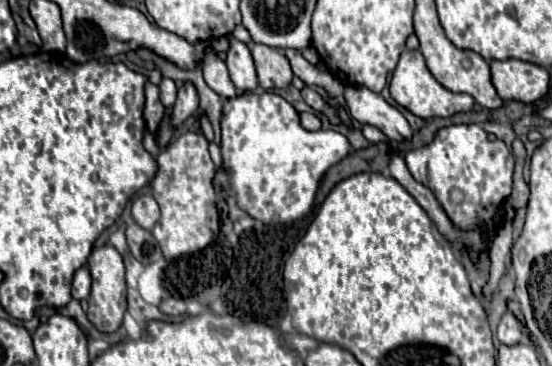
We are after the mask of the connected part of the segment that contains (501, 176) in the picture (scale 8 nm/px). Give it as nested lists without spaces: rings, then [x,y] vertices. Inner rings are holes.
[[[458,124],[442,128],[432,144],[408,150],[404,160],[412,176],[436,194],[450,220],[462,226],[462,230],[474,228],[476,222],[482,224],[488,232],[494,232],[500,226],[500,208],[512,192],[514,156],[504,142],[490,142],[482,126]]]

